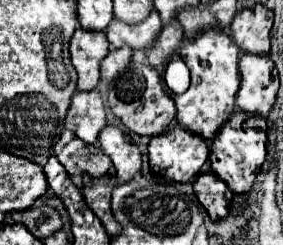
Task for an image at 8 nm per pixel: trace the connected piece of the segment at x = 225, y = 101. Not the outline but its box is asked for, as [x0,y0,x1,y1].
[169,29,241,139]

